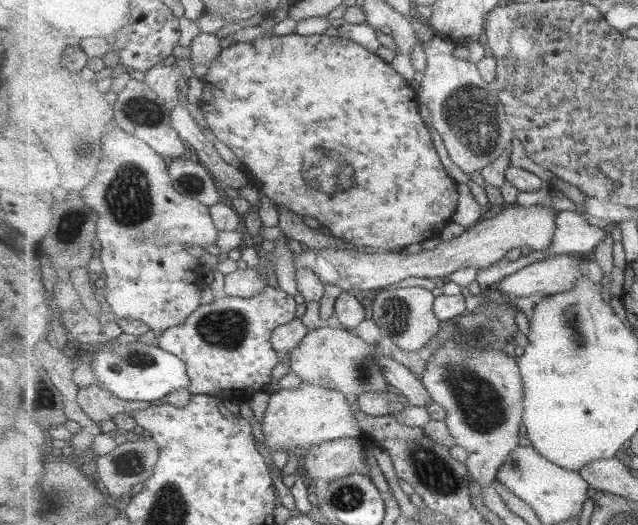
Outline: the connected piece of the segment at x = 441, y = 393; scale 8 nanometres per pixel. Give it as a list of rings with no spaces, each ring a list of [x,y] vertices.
[[[449,336],[447,342],[439,344],[433,361],[426,364],[422,383],[432,396],[432,400],[445,409],[447,427],[457,439],[457,445],[467,452],[467,467],[473,479],[481,486],[497,483],[496,477],[507,458],[519,448],[521,424],[524,424],[526,383],[519,368],[519,357],[507,356],[503,350],[475,350],[463,346]]]

